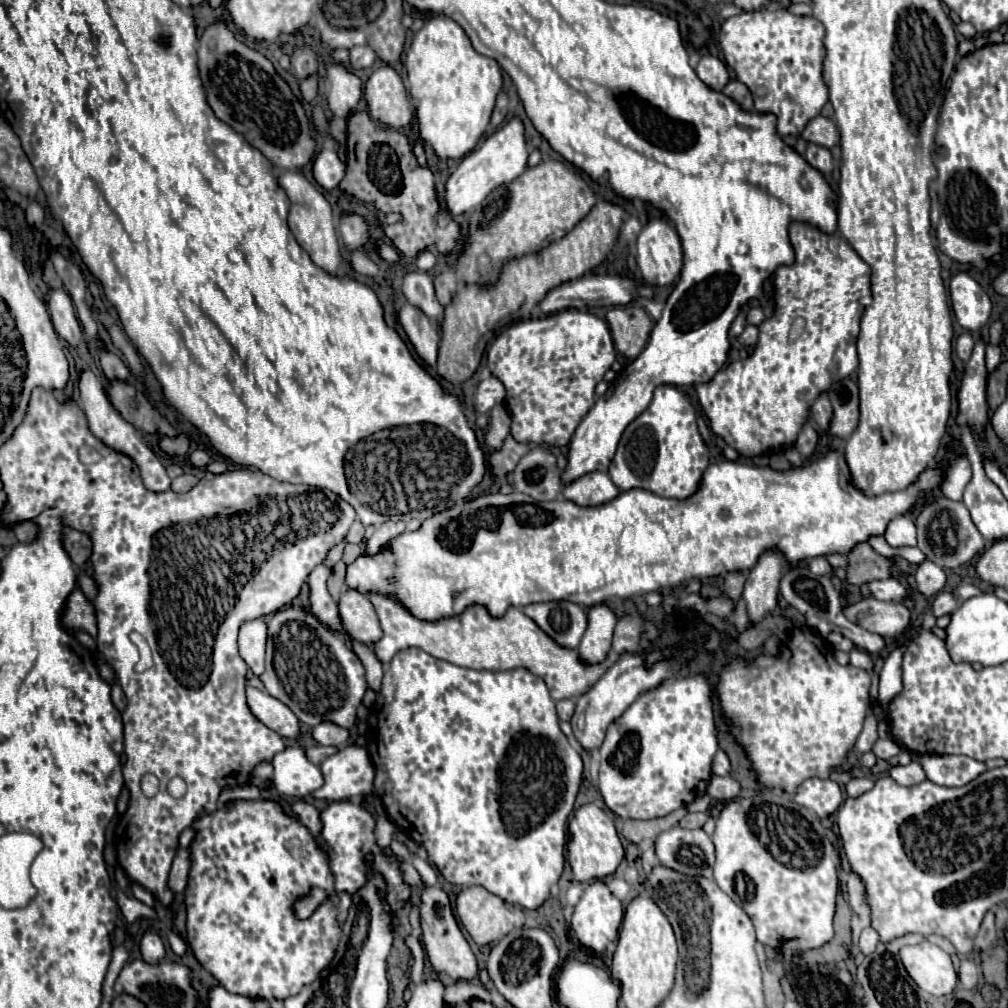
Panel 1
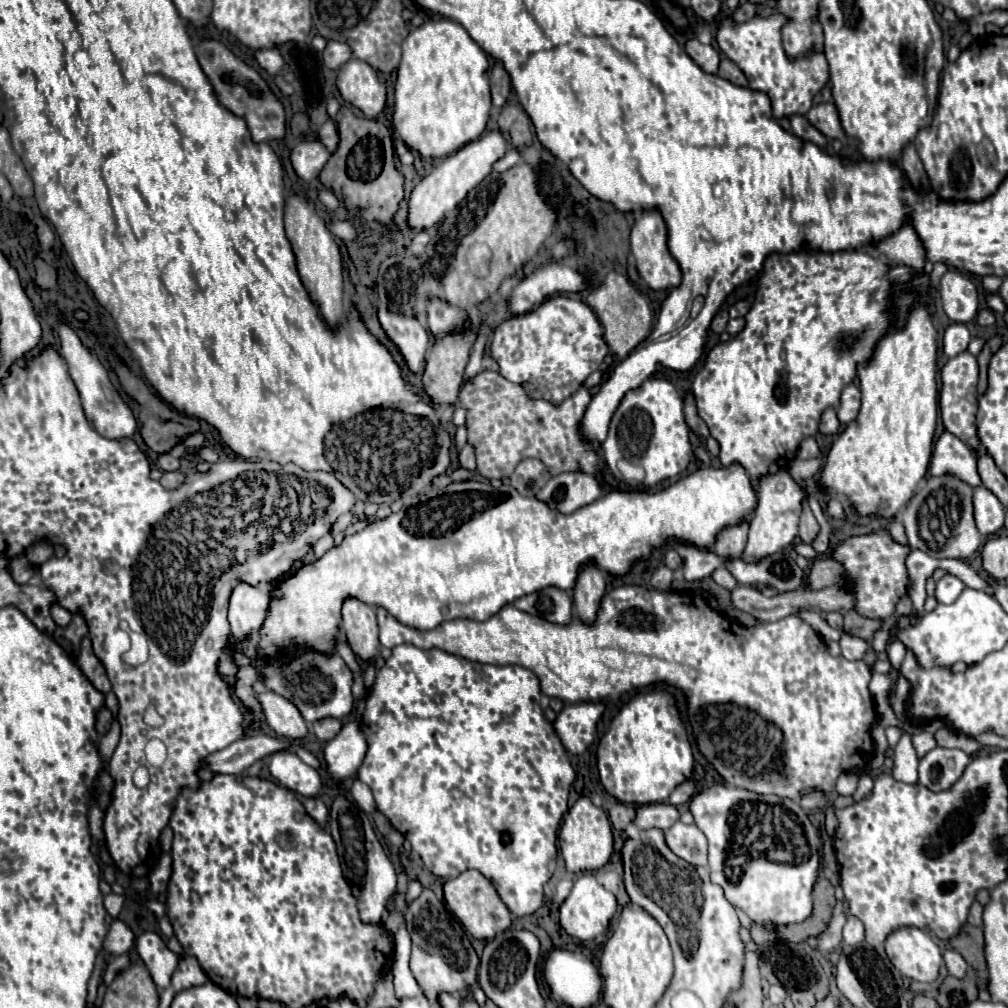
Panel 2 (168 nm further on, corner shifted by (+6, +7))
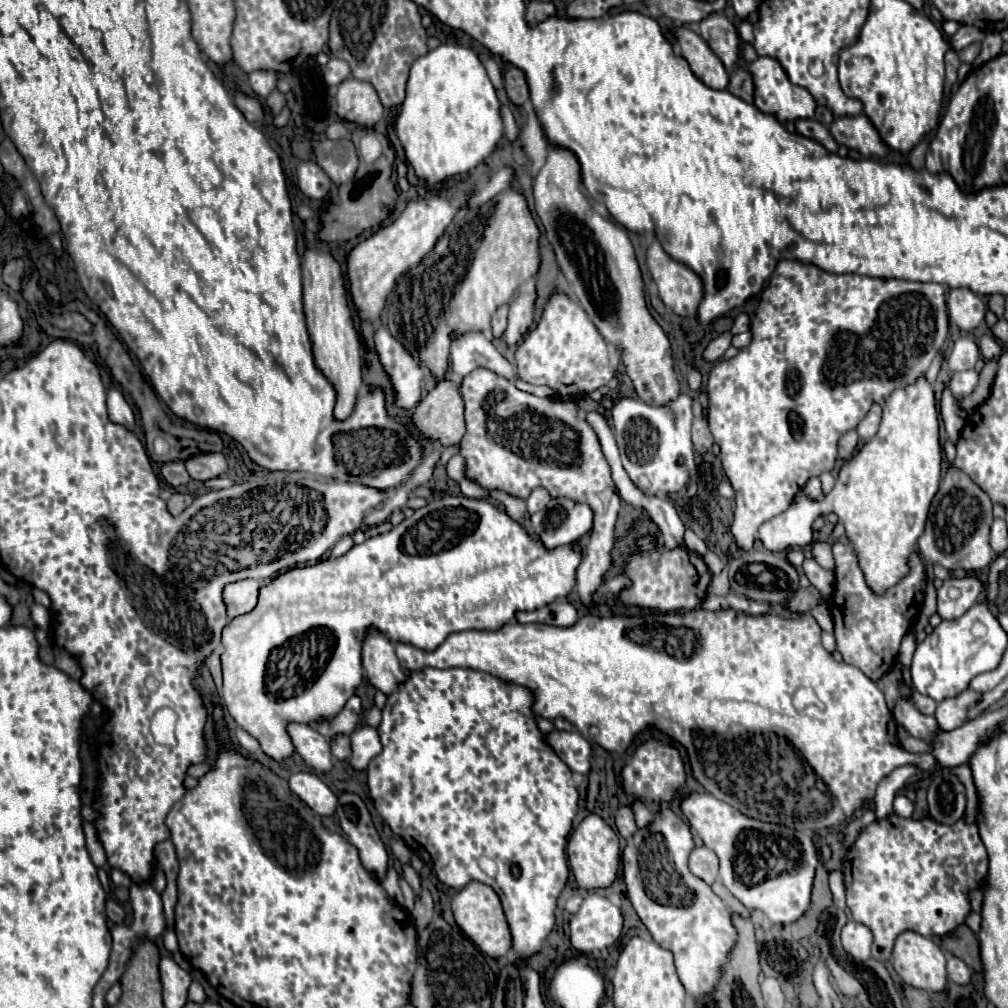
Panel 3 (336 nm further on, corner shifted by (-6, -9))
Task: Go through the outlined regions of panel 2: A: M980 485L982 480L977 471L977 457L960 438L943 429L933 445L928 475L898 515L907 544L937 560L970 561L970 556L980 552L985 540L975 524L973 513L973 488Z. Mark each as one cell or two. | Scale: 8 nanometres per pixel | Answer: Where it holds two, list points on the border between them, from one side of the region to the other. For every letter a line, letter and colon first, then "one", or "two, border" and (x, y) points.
A: two, border (928, 474), (941, 475), (943, 473), (952, 473), (972, 488)

